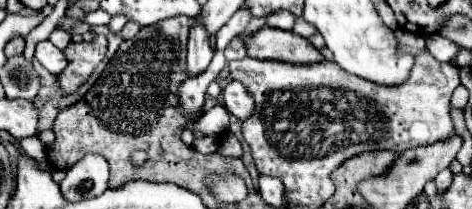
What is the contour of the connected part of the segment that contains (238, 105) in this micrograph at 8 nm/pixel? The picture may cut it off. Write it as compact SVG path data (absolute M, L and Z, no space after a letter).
M232 80L224 88L224 106L230 114L234 114L242 122L254 114L254 98L246 90L246 86L236 80Z

